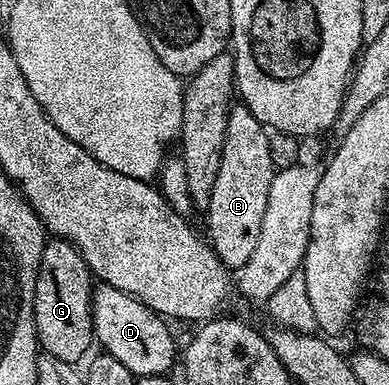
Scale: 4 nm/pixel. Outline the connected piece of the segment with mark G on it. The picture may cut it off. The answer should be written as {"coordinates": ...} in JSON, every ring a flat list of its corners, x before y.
{"coordinates":[[50,237,41,253,33,301,37,341,44,353,55,356,55,360,63,360,70,364,77,364,81,357,84,359,90,353,89,345,92,347,95,342,93,336,94,289,93,271,89,269,83,256,65,239]]}

